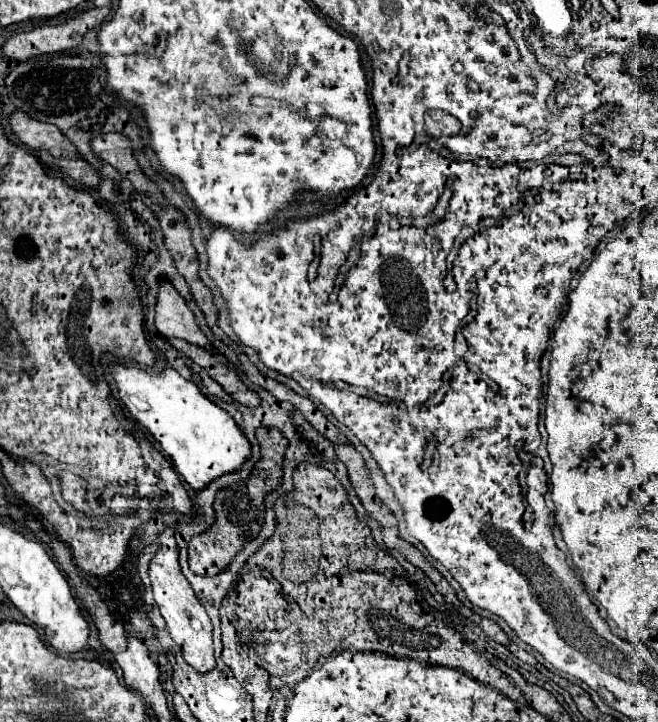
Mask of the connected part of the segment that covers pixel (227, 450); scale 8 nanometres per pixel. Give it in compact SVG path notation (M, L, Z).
M112 365L112 375L128 411L156 437L164 455L172 459L174 469L192 489L204 489L214 479L238 471L250 459L252 445L232 417L204 397L196 383L182 379L176 369L166 367L162 373L148 373L138 367Z

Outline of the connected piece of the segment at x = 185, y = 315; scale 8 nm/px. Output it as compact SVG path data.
M170 283L160 285L156 305L156 327L164 337L186 339L188 343L216 351L196 323L194 313Z

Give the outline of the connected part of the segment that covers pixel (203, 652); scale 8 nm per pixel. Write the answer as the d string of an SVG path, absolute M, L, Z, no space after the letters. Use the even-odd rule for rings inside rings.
M166 529L158 535L160 549L150 561L150 579L154 589L156 605L166 621L170 637L176 641L176 645L182 649L182 655L188 665L192 665L198 673L208 673L216 667L214 659L214 647L212 647L212 621L206 615L204 607L196 599L188 579L182 575L180 563L178 563L178 543L174 539L174 531Z

